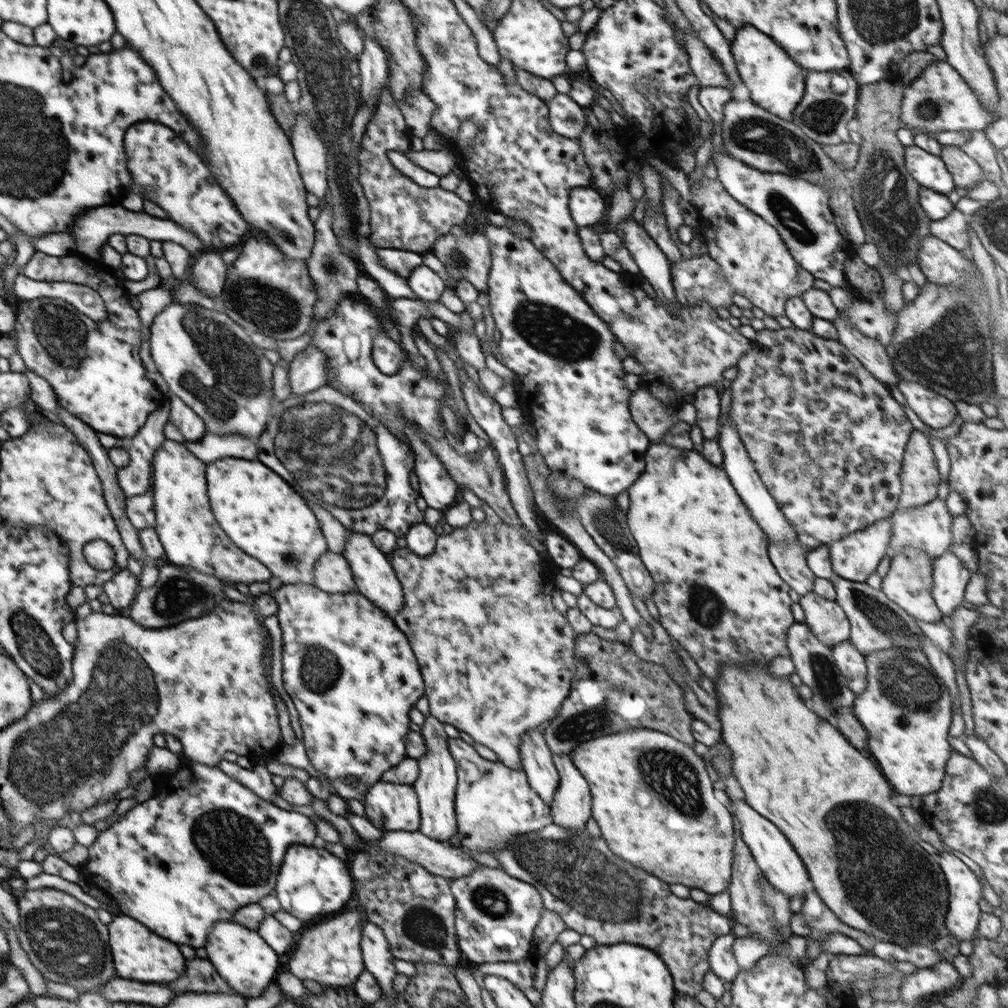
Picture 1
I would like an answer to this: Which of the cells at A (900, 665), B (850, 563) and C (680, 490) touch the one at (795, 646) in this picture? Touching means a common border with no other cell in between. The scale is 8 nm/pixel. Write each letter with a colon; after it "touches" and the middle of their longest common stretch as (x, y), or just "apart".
A: touches (852, 703)
B: apart
C: touches (786, 639)

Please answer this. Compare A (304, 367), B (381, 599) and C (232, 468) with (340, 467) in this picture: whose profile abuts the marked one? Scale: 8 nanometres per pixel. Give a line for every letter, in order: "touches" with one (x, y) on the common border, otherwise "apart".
A: touches (307, 392)
B: touches (359, 531)
C: touches (284, 480)

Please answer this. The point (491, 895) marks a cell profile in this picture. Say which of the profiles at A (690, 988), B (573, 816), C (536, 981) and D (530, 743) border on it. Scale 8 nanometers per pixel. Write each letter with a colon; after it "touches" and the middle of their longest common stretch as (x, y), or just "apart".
A: touches (526, 883)
B: apart
C: touches (502, 961)
D: apart

